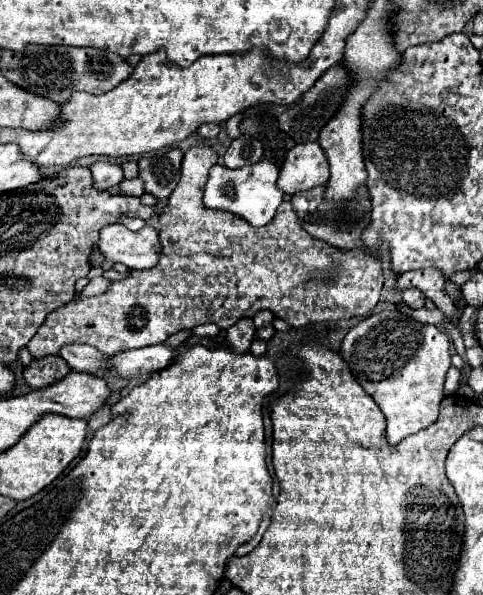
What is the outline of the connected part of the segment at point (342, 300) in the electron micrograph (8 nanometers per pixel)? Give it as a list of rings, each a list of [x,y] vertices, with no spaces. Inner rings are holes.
[[[199,142],[185,152],[181,180],[171,192],[167,206],[159,212],[161,256],[157,266],[131,272],[131,276],[125,280],[113,282],[101,296],[75,296],[71,304],[53,310],[27,344],[33,358],[55,356],[67,344],[91,344],[105,354],[119,354],[133,348],[163,344],[171,334],[205,322],[215,322],[219,328],[227,330],[241,318],[253,318],[259,310],[271,310],[289,326],[301,328],[309,322],[367,316],[375,308],[383,288],[379,252],[371,252],[367,248],[341,250],[313,238],[301,228],[289,200],[285,200],[275,212],[273,220],[261,228],[245,224],[245,220],[239,220],[239,216],[227,216],[227,212],[201,208],[203,186],[213,164],[217,164],[217,154],[205,142]]]

